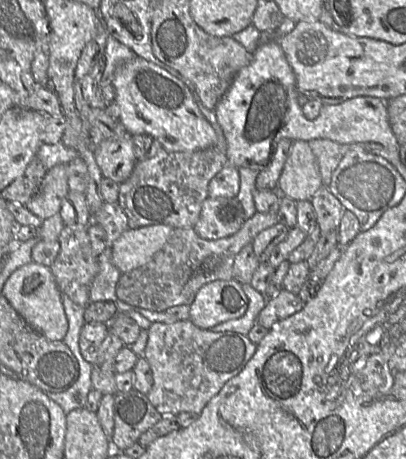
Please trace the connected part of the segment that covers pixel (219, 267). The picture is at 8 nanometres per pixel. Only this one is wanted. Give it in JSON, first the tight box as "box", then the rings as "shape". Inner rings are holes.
{"box":[116,212,278,312],"shape":[[[257,212],[249,217],[235,234],[215,240],[200,237],[193,227],[175,228],[163,247],[148,262],[121,274],[116,284],[116,295],[119,300],[129,305],[156,312],[162,312],[177,305],[190,305],[202,286],[215,280],[232,278],[234,260],[240,250],[250,244],[261,231],[278,223],[277,214]]]}

